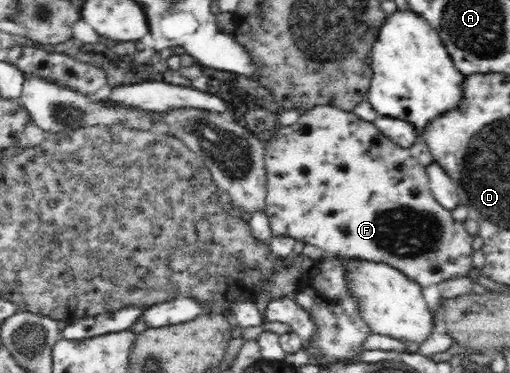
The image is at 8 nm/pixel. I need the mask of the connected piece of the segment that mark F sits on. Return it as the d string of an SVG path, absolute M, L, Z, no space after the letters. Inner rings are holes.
M313 105L313 107L301 112L299 121L291 126L280 126L274 136L266 145L265 162L265 185L267 193L265 197L268 220L272 227L273 236L291 236L296 241L304 244L310 243L325 251L325 254L357 257L360 260L374 261L375 263L394 266L399 272L422 288L432 285L439 285L442 281L450 280L453 277L467 276L471 268L471 257L473 255L473 236L465 230L462 222L457 222L451 216L451 210L445 209L435 198L430 190L426 166L421 165L410 153L409 149L396 145L386 135L383 135L374 122L366 122L354 111L341 109L336 106Z

